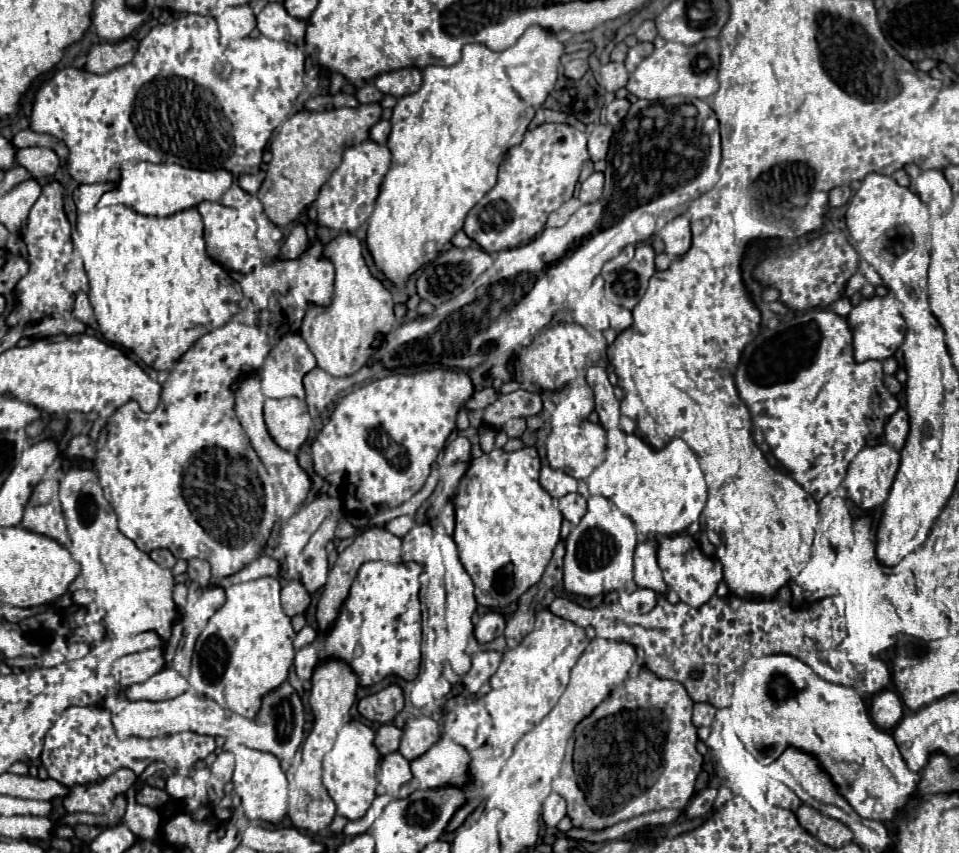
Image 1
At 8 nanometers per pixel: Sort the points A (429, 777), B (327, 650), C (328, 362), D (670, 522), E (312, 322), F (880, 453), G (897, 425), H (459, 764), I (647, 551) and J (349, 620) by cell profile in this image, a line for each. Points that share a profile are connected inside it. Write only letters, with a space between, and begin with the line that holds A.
A H
B J
C E
D
F
G
I

